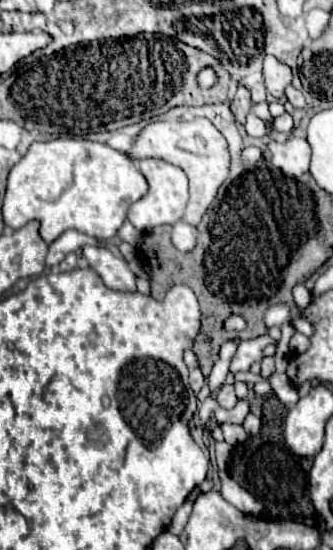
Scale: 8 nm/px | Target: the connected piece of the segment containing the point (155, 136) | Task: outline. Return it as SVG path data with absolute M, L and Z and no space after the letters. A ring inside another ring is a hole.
M196 118L192 122L176 122L176 120L154 122L138 134L138 138L128 154L136 160L162 158L174 166L180 166L186 172L186 176L190 180L190 202L186 208L186 222L192 226L198 226L202 222L218 188L228 178L230 160L232 160L230 150L228 150L228 142L214 128L214 124L206 118Z

